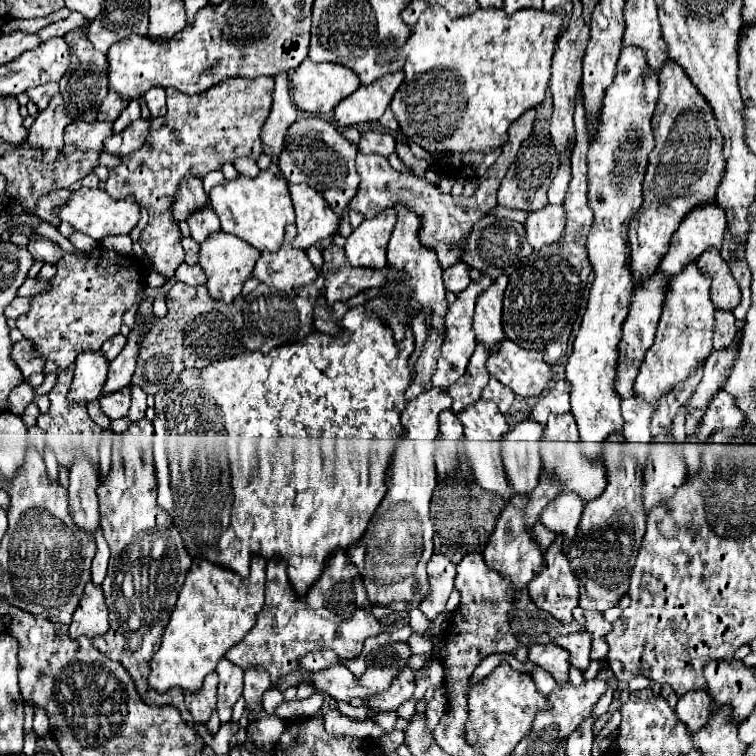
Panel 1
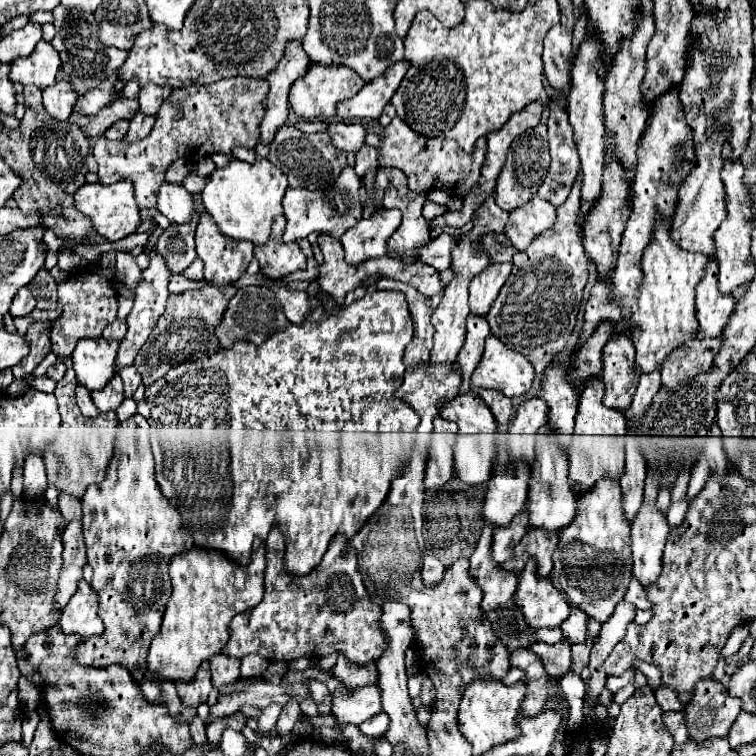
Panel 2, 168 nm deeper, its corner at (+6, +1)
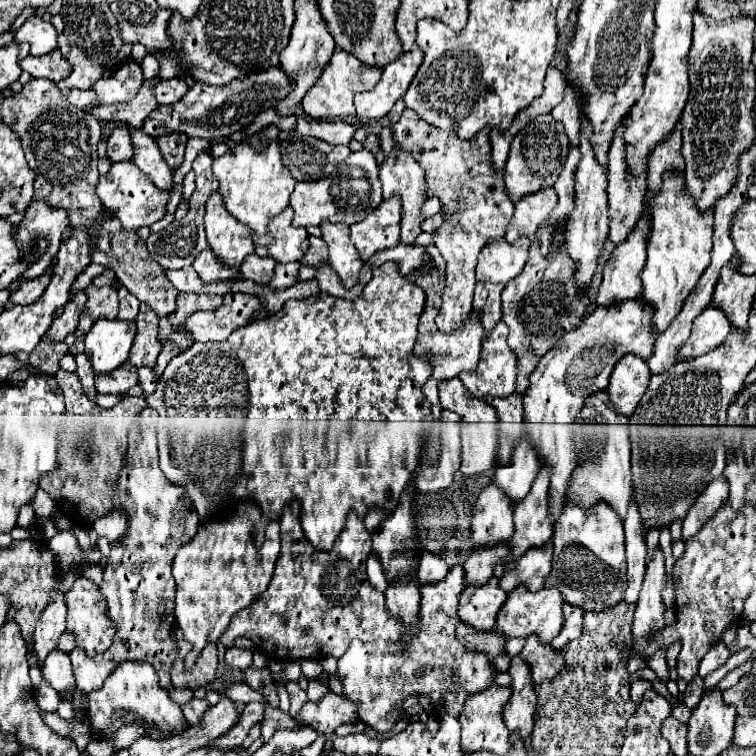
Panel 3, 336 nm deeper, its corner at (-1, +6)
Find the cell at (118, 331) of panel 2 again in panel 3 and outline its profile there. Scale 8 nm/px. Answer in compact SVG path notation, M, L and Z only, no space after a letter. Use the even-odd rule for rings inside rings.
M124 286L118 288L118 298L120 298L120 312L118 318L120 320L134 320L138 314L138 298L134 298L134 294L130 294Z

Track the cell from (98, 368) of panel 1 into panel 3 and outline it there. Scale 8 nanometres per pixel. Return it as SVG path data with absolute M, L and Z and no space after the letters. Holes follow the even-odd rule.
M98 318L84 342L88 358L96 374L108 374L128 360L128 352L136 334L136 322L122 322L118 318Z

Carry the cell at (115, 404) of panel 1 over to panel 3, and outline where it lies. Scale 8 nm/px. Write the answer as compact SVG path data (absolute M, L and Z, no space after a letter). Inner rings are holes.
M124 362L118 366L118 370L112 370L110 374L98 374L96 376L96 390L102 394L122 394L138 384L138 372L130 362Z

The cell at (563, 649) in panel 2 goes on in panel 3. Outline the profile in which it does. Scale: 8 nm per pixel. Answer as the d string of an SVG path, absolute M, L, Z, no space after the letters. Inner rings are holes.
M534 636L526 638L526 644L518 656L530 666L534 684L540 684L546 678L554 678L564 664L562 658L548 644L540 644Z

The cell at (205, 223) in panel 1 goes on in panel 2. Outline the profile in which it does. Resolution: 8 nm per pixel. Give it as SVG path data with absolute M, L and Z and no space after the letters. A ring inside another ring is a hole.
M163 183L157 197L157 209L171 223L187 223L195 213L195 197L181 185Z

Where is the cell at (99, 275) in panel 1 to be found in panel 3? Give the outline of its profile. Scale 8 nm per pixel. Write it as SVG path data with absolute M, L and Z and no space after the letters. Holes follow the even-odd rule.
M90 284L86 288L86 294L88 294L88 300L86 300L86 306L82 310L78 330L76 330L78 338L84 336L100 316L104 316L104 318L118 316L118 292L114 286L98 288L98 286Z

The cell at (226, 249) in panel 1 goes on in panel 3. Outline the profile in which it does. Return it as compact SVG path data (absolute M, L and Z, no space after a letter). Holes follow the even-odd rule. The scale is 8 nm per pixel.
M214 192L206 204L206 238L214 254L226 264L238 268L248 254L254 252L254 242L250 238L250 228L232 218L228 210L224 210L222 194Z

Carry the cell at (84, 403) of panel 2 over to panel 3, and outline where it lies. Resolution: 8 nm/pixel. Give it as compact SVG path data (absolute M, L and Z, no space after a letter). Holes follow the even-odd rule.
M84 352L74 354L74 360L76 360L76 364L78 364L76 374L80 376L82 388L84 388L84 392L88 394L88 398L90 398L90 400L94 400L96 388L94 388L94 370L92 370L92 366L90 366L90 360L86 358L86 354L84 354Z

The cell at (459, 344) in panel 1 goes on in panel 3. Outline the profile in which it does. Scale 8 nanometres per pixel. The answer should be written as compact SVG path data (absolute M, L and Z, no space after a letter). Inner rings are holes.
M406 108L396 124L380 132L384 154L390 154L396 142L408 150L426 170L426 196L440 200L444 222L434 230L434 244L446 260L446 286L442 290L442 306L436 316L438 330L448 334L464 324L472 310L472 294L476 284L476 258L484 244L504 238L506 226L514 214L514 202L506 194L502 170L492 166L490 128L480 130L472 140L460 140L456 130L440 130L422 122L414 110Z

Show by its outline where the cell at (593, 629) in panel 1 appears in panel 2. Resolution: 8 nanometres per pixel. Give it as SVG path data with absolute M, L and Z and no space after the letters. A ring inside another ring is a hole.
M573 607L565 623L561 623L565 639L569 639L571 643L583 643L583 639L587 639L587 619L589 617L585 611L579 611L579 607Z

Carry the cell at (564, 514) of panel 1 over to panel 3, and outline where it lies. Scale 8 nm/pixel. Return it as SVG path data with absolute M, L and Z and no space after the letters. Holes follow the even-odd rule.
M546 544L542 548L530 548L522 558L510 562L504 568L504 576L498 580L502 590L512 592L518 586L526 586L530 592L542 590L544 580L552 570L552 546Z

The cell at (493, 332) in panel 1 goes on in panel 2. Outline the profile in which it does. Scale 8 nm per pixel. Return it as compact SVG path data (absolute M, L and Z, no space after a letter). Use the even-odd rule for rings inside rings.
M491 263L483 273L479 273L469 287L469 307L471 315L485 317L491 309L491 303L497 299L499 289L511 273L511 263Z

